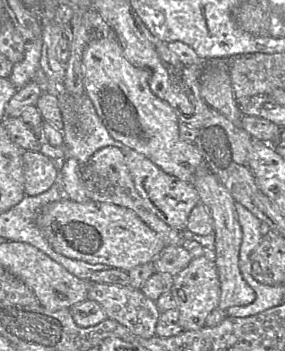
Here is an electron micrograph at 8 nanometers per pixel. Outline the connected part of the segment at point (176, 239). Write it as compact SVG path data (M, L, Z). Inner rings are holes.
M108 146L97 150L80 169L80 176L88 199L98 202L116 204L133 210L137 216L152 229L164 242L164 245L183 246L186 240L181 231L178 231L149 210L143 203L135 188L132 175L126 164L125 156L118 147Z

